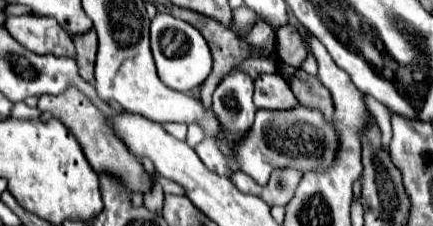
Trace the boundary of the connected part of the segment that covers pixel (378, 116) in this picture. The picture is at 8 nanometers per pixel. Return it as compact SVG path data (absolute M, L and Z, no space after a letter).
M364 95L365 104L382 131L382 147L389 150L392 138L391 112L369 95Z

